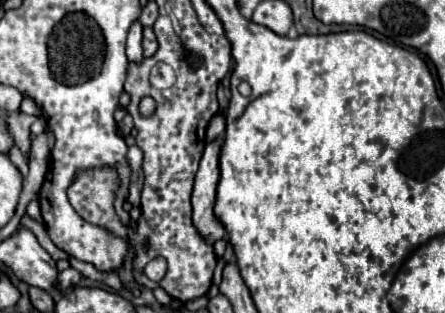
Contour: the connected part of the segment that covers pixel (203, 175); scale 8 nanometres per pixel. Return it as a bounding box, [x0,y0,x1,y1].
[191,139,225,243]

